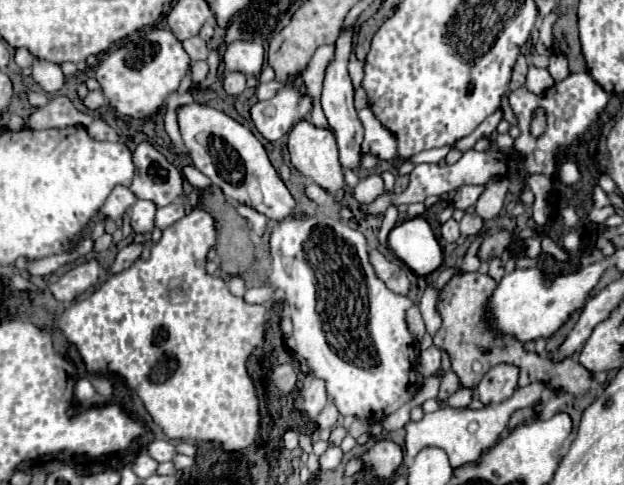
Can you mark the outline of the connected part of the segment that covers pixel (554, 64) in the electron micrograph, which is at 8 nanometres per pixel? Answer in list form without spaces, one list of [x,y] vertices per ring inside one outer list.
[[[551,55],[551,61],[549,61],[549,73],[555,81],[561,81],[563,77],[569,75],[569,69],[567,69],[567,59],[565,57],[555,57]]]

